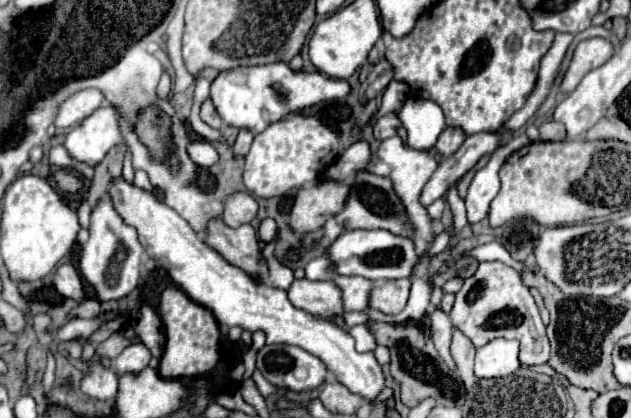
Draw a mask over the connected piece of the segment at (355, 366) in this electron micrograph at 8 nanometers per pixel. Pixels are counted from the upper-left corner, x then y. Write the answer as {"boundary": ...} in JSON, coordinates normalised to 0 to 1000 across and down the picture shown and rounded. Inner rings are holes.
{"boundary":[[[182,423],[173,438],[173,467],[182,505],[192,514],[195,533],[208,538],[220,557],[220,577],[230,605],[246,620],[268,663],[293,691],[293,701],[315,730],[334,739],[347,778],[353,782],[385,782],[395,792],[417,787],[423,797],[423,821],[452,821],[483,835],[487,844],[506,854],[515,878],[537,907],[553,935],[594,959],[597,940],[607,931],[610,902],[594,864],[591,844],[566,844],[559,806],[531,782],[525,768],[490,754],[480,739],[464,734],[448,691],[423,687],[417,672],[404,677],[388,648],[360,629],[338,591],[312,562],[300,533],[284,519],[271,495],[255,486],[239,457],[230,457],[195,423]]]}

